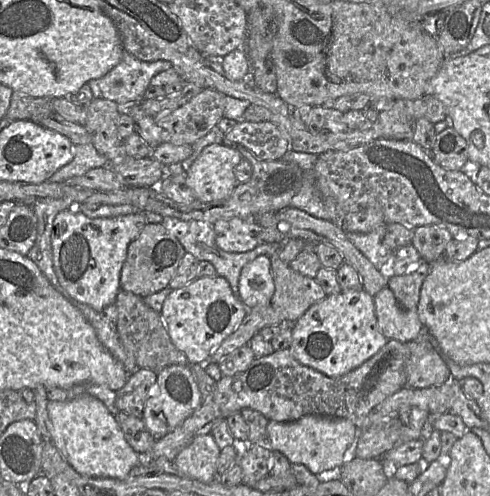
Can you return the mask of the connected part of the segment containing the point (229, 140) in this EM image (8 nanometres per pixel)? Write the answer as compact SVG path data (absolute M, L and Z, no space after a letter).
M237 122L225 133L223 144L241 145L256 158L272 161L282 158L289 151L289 142L271 122Z

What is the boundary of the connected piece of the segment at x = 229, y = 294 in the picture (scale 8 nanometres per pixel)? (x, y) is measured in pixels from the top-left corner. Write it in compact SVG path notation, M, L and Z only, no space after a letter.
M222 276L197 277L189 284L172 290L165 299L161 317L168 334L190 364L205 364L213 351L241 324L248 309L235 298L229 282Z

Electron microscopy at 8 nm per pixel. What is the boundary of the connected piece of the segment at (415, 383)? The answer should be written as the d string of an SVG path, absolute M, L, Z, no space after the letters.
M424 326L418 337L408 345L410 355L405 364L406 387L429 388L452 379L448 366L428 339Z

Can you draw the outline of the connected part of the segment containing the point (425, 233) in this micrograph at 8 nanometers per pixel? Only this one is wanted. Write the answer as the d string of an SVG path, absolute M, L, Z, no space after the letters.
M426 225L414 228L412 244L421 259L431 264L443 257L444 251L452 239L452 235L446 228L438 225Z

